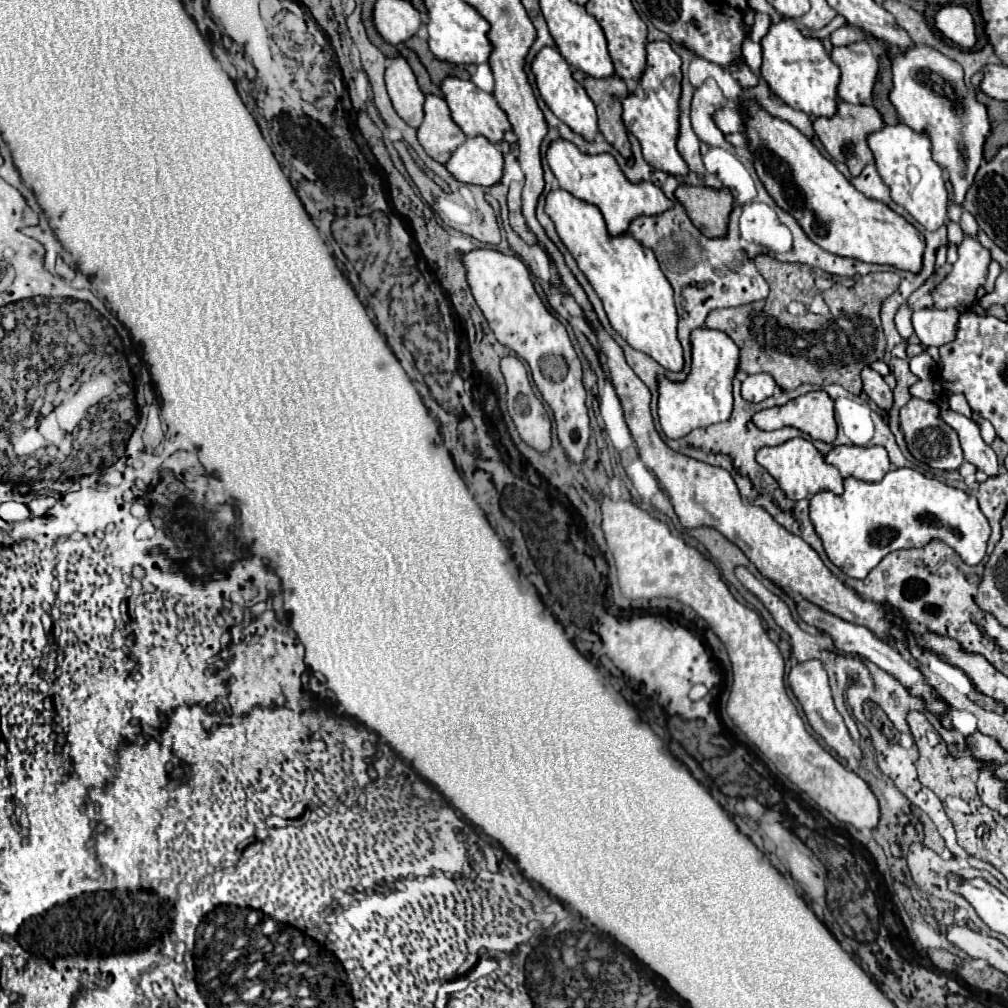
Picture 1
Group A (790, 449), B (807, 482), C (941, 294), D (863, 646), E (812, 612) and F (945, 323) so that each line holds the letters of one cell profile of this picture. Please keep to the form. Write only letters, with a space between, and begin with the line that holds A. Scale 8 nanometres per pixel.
A B
C
D E
F

